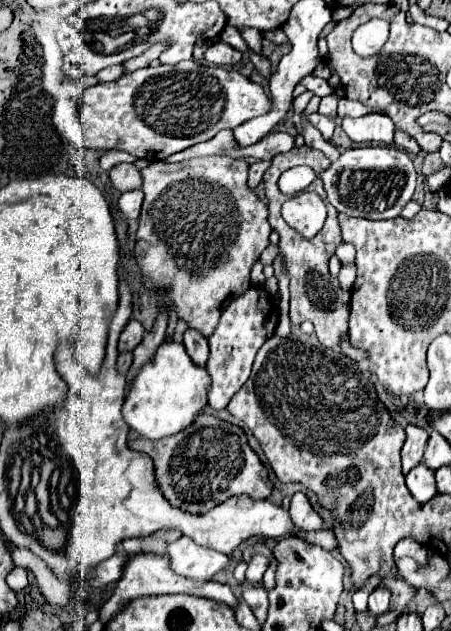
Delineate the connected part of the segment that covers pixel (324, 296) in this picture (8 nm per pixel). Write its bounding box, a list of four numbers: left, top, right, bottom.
[263,145,349,347]

